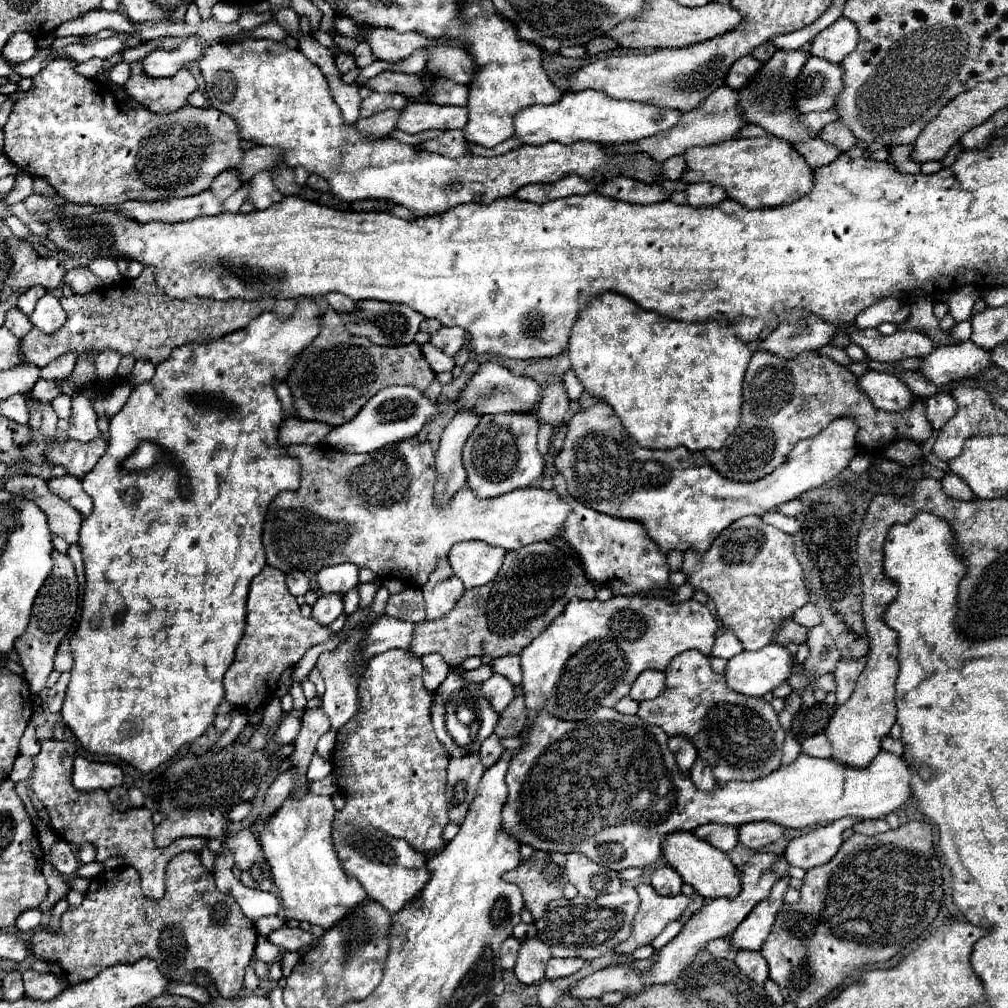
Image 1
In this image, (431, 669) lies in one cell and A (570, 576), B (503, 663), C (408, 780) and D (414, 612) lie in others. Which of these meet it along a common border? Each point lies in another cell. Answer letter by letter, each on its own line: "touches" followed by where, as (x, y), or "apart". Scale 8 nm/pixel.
A: touches (440, 655)
B: apart
C: touches (422, 678)
D: apart

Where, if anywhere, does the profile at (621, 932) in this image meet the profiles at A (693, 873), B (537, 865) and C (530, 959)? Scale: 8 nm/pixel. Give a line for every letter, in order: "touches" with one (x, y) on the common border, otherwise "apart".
A: apart
B: touches (547, 907)
C: touches (545, 943)

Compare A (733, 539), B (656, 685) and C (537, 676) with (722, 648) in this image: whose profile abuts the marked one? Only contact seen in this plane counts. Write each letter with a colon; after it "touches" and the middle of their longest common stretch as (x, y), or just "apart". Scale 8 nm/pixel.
A: touches (734, 633)
B: apart
C: touches (714, 640)

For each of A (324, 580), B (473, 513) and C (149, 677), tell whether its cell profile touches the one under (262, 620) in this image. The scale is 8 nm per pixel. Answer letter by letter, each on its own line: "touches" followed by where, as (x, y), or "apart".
A: apart
B: touches (277, 568)
C: touches (244, 630)

